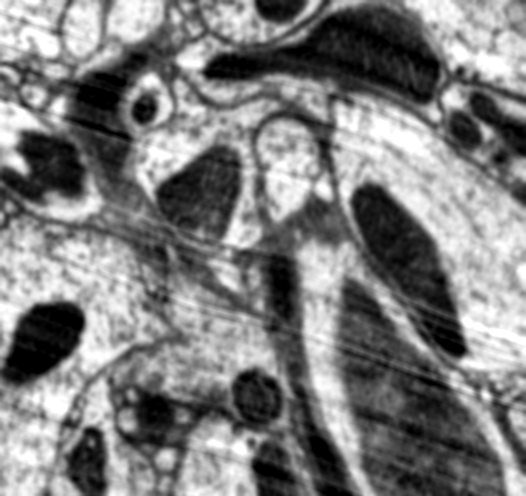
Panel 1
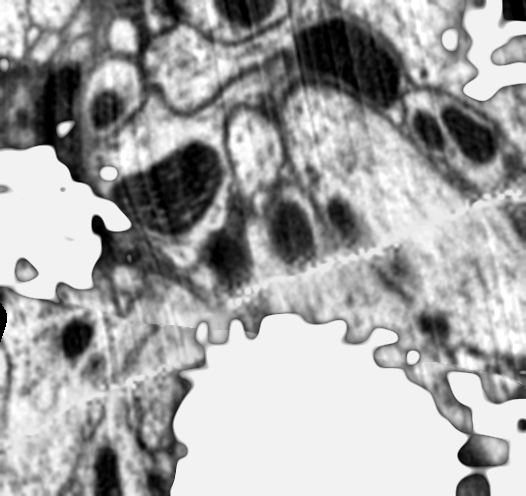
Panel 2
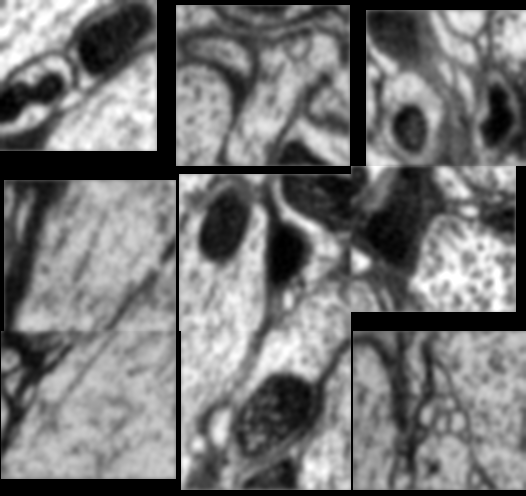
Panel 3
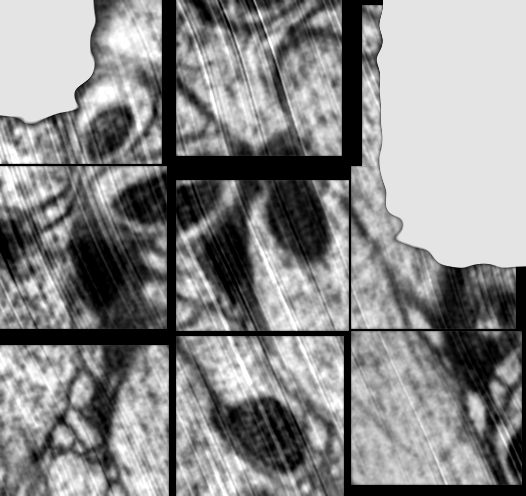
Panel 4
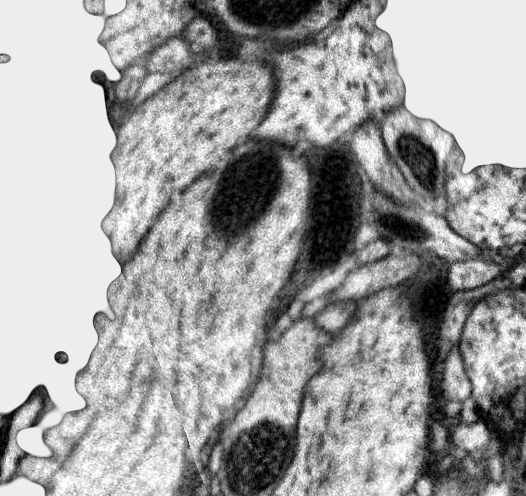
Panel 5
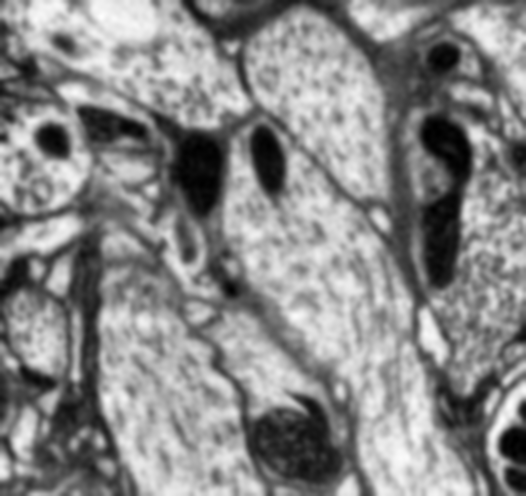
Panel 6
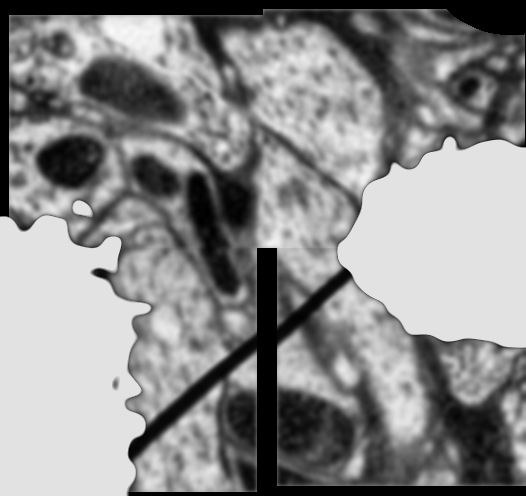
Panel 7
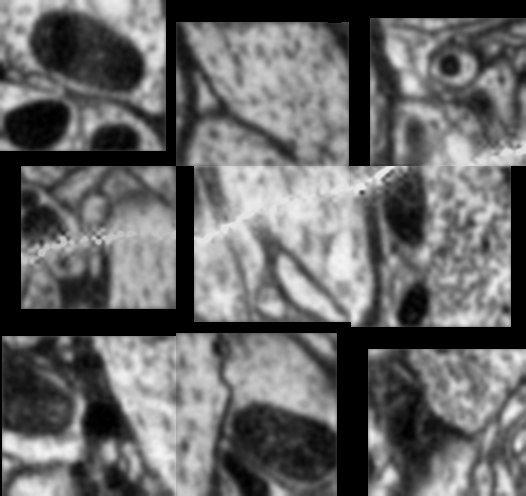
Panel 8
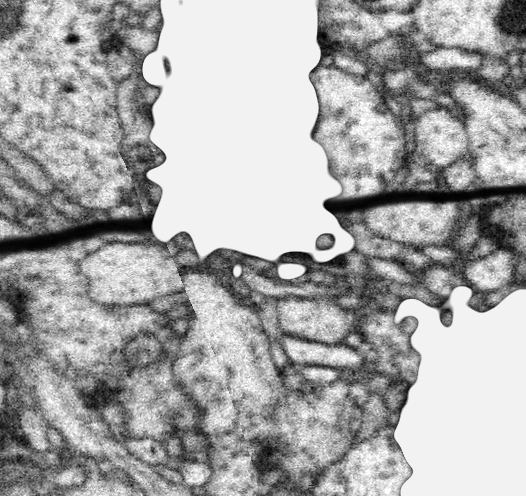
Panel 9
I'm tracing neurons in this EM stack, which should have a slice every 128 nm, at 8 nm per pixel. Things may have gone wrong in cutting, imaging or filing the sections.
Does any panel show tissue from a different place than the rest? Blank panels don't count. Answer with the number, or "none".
9

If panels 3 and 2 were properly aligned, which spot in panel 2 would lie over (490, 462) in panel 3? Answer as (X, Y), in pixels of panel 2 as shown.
(55, 462)

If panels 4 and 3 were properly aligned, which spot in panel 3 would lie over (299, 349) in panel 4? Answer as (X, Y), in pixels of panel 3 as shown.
(234, 331)

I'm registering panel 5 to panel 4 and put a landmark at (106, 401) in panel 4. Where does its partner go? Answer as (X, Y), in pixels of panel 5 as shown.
(422, 404)

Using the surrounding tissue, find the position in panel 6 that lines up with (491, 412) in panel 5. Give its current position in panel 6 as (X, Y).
(50, 400)

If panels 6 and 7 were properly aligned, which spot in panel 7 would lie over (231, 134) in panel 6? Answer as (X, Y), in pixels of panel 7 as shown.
(263, 170)

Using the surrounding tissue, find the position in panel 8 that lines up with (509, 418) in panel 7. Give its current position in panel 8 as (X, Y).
(524, 454)

